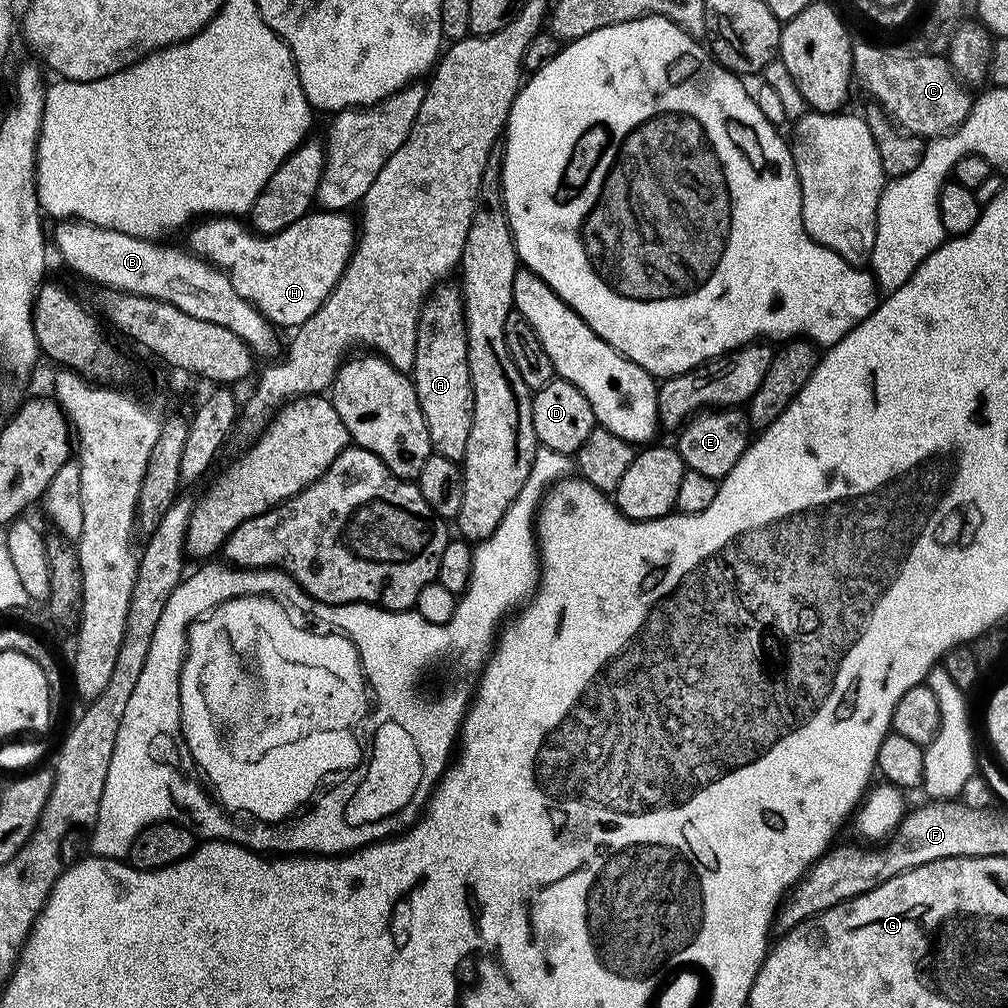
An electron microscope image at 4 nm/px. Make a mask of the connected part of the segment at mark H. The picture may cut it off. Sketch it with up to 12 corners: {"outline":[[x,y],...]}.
{"outline":[[348,214],[272,236],[240,218],[187,229],[271,325],[295,330],[340,281],[358,239]]}

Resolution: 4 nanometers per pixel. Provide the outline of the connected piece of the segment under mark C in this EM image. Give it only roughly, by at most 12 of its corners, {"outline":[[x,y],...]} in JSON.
{"outline":[[853,43],[855,83],[905,132],[935,138],[973,93],[944,56]]}

